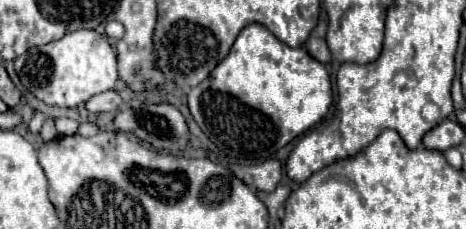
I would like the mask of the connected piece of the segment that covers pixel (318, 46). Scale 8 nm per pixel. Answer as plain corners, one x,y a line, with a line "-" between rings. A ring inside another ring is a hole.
321,20
321,22
317,24
317,28
311,32
311,36
309,36
307,44
305,44
305,46
307,46
307,52
309,52
315,60
319,60
321,64
327,64
327,62
331,60
331,52
329,52
329,48
327,48
325,34
327,34
327,22

